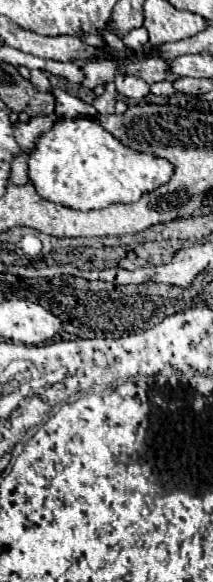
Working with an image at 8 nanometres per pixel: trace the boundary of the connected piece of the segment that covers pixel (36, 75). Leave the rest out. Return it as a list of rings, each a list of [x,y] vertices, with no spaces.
[[[31,70],[31,84],[39,90],[39,92],[49,92],[51,90],[51,84],[47,80],[47,76],[41,72],[41,70]]]

